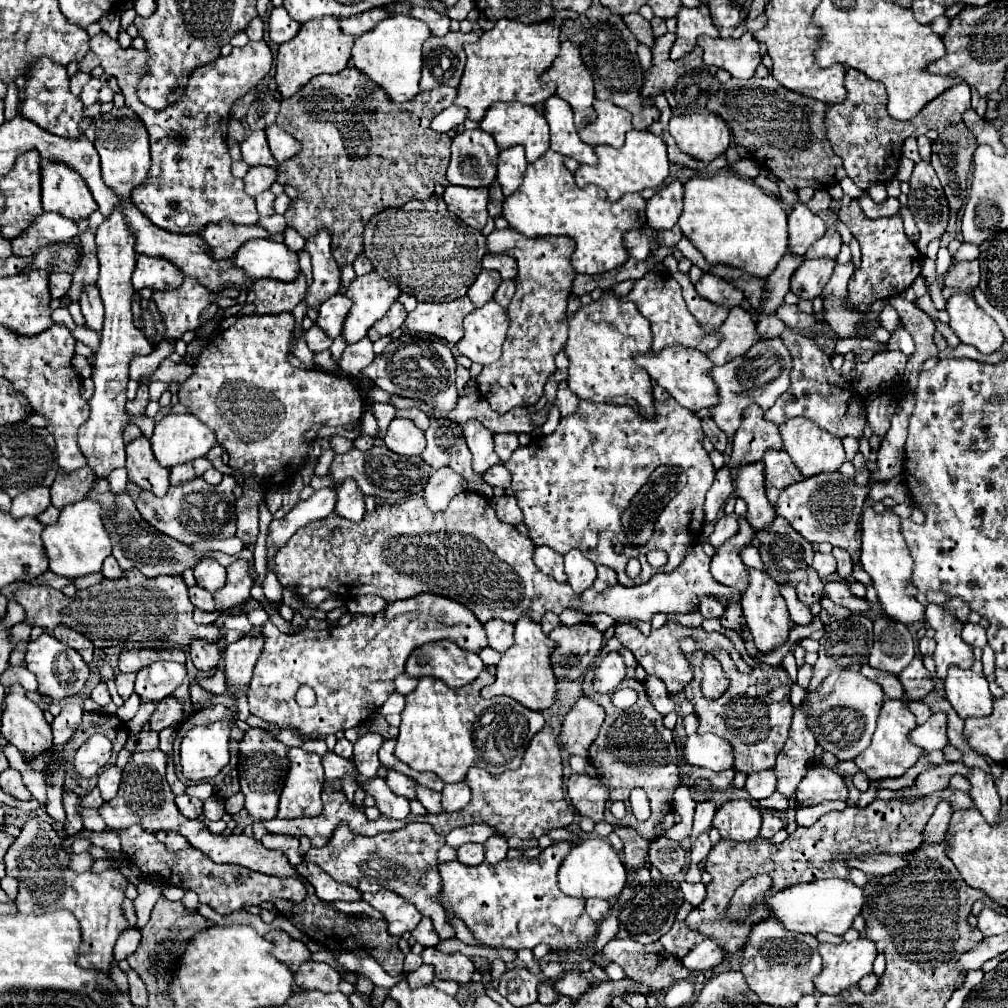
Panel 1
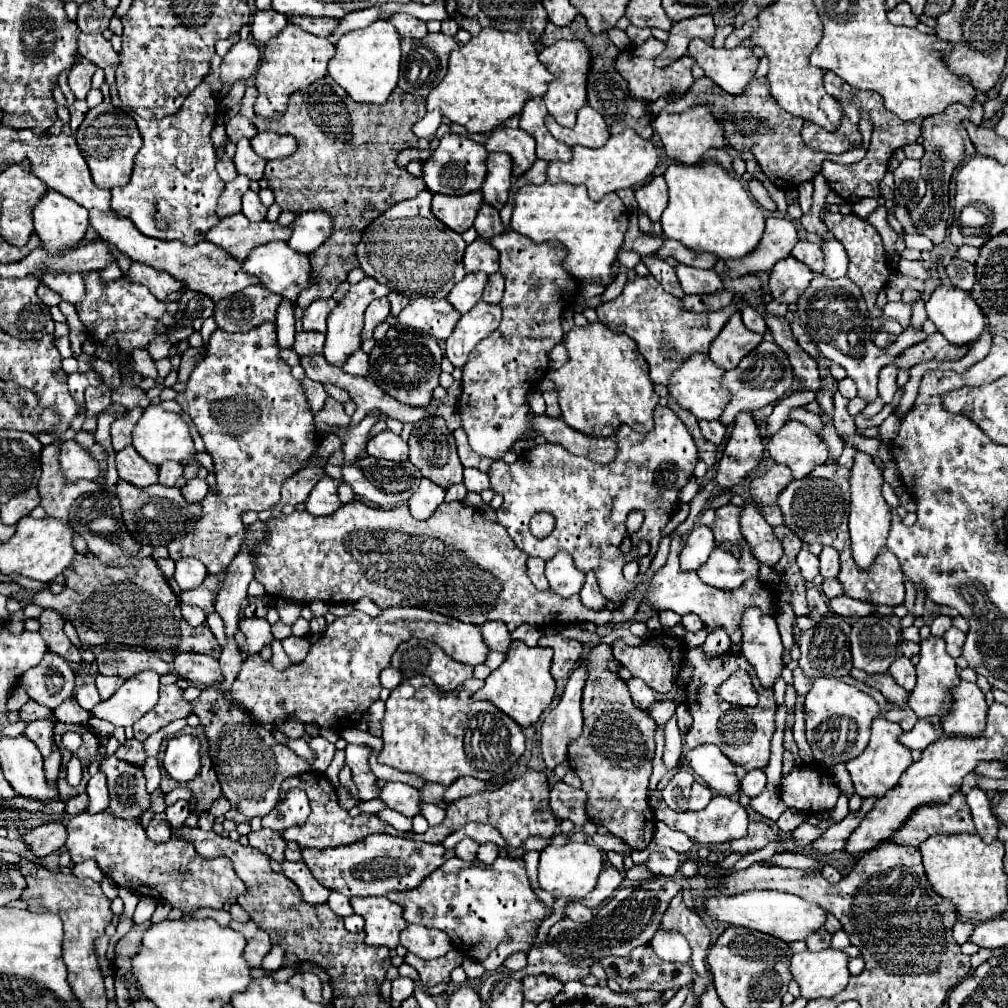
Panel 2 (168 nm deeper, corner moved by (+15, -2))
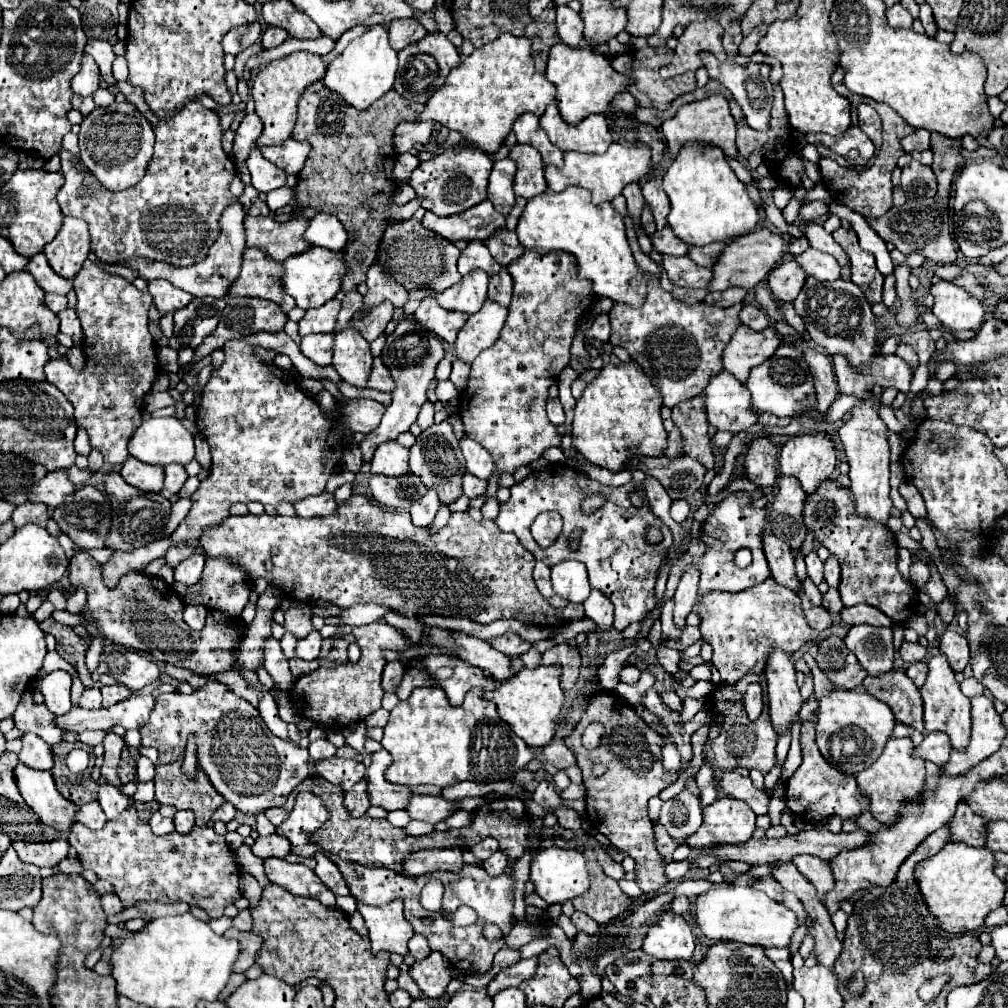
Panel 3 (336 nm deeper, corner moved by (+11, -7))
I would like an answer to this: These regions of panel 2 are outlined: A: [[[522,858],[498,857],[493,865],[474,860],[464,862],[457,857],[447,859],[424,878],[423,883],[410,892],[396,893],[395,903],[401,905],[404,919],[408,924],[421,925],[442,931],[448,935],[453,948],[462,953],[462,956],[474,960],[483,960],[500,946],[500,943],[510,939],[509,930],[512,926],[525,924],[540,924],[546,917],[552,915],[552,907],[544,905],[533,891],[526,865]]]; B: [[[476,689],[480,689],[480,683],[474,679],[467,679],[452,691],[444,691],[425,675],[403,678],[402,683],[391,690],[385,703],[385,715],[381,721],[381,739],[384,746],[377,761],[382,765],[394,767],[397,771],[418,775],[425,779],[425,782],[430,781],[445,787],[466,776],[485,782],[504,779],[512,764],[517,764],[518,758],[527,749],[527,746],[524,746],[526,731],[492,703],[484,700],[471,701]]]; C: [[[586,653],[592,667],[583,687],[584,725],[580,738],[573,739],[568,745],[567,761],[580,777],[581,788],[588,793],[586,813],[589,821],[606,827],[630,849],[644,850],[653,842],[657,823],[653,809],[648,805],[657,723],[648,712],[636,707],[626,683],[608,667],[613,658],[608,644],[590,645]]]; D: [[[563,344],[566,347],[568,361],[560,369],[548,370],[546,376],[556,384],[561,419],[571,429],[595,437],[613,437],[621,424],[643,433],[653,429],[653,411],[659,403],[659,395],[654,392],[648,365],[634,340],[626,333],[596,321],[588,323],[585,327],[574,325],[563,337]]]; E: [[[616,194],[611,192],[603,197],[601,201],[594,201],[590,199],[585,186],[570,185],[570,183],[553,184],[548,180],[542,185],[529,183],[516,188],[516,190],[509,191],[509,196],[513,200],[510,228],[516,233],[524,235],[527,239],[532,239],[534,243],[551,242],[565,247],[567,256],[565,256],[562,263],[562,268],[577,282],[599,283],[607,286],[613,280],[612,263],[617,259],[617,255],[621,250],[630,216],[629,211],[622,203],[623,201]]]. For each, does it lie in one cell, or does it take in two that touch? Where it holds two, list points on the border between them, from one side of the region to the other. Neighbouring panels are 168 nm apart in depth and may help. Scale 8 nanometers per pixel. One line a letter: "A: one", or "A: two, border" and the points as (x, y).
A: one
B: one
C: one
D: one
E: one

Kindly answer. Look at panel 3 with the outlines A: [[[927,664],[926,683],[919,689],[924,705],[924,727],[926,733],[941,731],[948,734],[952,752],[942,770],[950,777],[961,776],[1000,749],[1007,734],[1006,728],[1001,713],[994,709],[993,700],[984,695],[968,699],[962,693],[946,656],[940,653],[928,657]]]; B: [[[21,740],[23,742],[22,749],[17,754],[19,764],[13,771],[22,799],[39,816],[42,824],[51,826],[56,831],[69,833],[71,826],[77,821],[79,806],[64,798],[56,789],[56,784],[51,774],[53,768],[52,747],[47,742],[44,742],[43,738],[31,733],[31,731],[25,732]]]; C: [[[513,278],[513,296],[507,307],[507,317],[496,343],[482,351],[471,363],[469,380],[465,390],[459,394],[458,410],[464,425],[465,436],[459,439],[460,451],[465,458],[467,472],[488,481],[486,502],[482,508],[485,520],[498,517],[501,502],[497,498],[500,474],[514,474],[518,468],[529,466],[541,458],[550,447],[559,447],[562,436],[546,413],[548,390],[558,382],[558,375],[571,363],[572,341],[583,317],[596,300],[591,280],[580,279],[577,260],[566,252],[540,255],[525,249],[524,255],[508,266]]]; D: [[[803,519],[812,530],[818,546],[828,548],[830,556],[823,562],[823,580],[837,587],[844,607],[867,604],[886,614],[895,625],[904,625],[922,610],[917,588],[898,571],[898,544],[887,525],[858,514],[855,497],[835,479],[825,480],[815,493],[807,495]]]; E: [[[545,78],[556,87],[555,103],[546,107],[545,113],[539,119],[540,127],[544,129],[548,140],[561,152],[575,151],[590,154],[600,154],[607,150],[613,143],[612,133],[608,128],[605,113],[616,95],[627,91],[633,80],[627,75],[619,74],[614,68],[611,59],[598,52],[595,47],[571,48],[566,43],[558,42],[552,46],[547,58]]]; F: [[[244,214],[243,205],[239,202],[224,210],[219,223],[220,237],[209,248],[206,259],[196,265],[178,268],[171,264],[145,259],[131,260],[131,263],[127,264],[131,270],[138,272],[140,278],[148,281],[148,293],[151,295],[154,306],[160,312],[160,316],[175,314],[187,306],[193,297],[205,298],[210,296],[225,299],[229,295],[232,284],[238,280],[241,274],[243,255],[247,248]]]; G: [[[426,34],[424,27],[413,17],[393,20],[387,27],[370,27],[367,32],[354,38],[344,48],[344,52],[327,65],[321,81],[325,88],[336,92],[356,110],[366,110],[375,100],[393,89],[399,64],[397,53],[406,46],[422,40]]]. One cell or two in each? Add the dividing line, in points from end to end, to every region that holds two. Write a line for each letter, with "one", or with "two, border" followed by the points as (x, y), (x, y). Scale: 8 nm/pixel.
A: two, border (971, 699), (970, 737), (967, 748), (964, 751), (952, 749)
B: two, border (19, 763), (37, 770), (50, 771)
C: two, border (465, 435), (477, 441), (491, 457), (494, 466), (487, 480)
D: two, border (830, 554), (832, 553), (838, 560), (840, 569), (838, 586)
E: two, border (555, 102), (561, 117), (568, 123), (578, 123), (585, 116), (592, 113), (604, 115)
F: two, border (148, 281), (155, 278), (167, 279), (177, 287), (187, 291), (192, 297)
G: two, border (387, 27), (388, 43), (396, 53)

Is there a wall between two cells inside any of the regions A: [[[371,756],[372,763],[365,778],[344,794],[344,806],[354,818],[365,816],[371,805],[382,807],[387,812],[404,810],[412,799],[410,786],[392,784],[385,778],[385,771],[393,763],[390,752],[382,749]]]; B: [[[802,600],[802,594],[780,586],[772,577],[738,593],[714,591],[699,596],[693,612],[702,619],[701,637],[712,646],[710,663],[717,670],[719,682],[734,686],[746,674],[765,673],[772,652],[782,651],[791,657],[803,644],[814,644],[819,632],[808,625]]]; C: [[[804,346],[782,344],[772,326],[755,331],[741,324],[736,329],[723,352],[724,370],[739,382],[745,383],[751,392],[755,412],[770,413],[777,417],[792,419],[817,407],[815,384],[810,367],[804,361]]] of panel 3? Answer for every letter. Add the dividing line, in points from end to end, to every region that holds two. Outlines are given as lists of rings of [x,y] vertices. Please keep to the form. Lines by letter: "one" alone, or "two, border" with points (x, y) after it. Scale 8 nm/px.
A: two, border (365, 776), (367, 796), (371, 804)
B: one
C: two, border (781, 345), (764, 363), (756, 365), (749, 372), (745, 383)

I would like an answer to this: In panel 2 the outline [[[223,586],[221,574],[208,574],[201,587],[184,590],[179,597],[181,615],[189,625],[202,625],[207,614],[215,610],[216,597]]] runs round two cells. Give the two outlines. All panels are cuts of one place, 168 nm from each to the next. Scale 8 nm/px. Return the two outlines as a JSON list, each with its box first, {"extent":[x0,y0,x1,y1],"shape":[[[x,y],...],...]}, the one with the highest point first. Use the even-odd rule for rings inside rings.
[{"extent":[179,574,223,614],"shape":[[[208,574],[201,587],[184,590],[179,600],[185,605],[200,607],[209,614],[215,610],[216,597],[221,586],[223,586],[221,574]]]},{"extent":[180,603,207,627],"shape":[[[181,603],[180,610],[185,622],[188,622],[188,624],[192,625],[193,627],[202,625],[206,621],[207,613],[205,613],[203,609],[200,609],[200,607]]]}]

